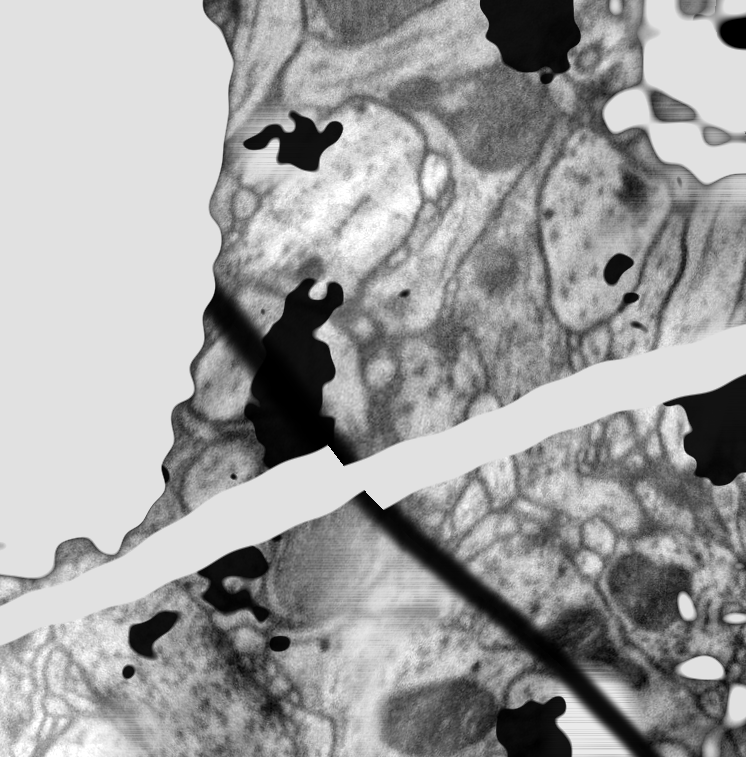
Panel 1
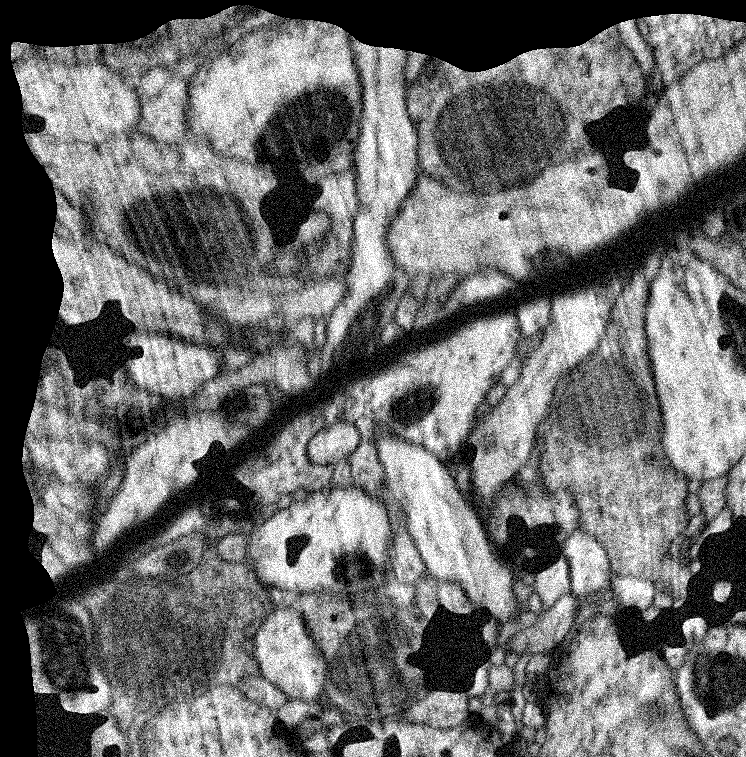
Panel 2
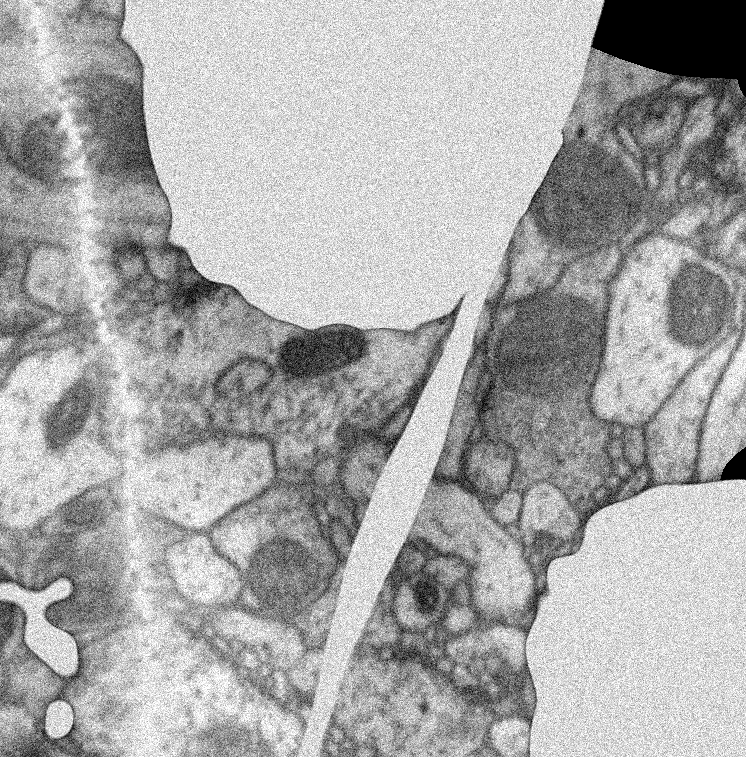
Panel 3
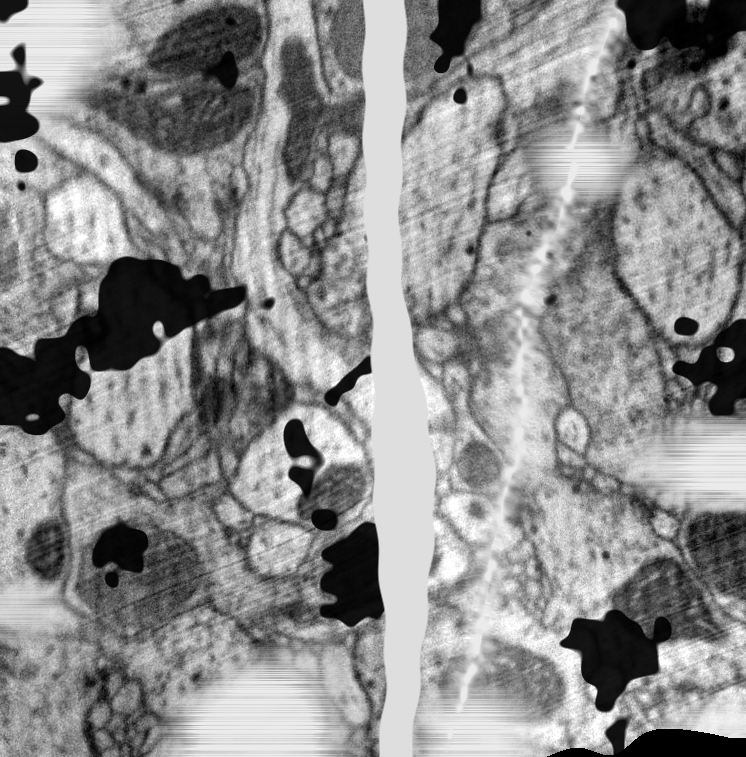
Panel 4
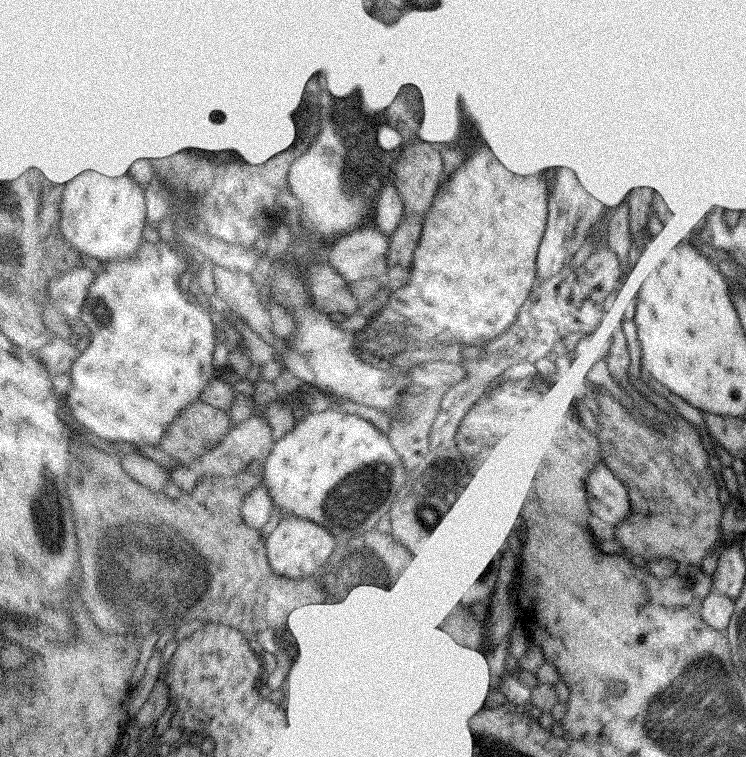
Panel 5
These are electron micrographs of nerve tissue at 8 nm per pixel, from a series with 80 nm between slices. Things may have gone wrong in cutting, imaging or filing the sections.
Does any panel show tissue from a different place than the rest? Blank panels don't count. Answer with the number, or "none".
none

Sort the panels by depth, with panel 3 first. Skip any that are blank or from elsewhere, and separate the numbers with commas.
3, 2, 1, 4, 5

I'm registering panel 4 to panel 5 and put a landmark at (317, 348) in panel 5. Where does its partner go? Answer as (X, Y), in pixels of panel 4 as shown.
(277, 320)

